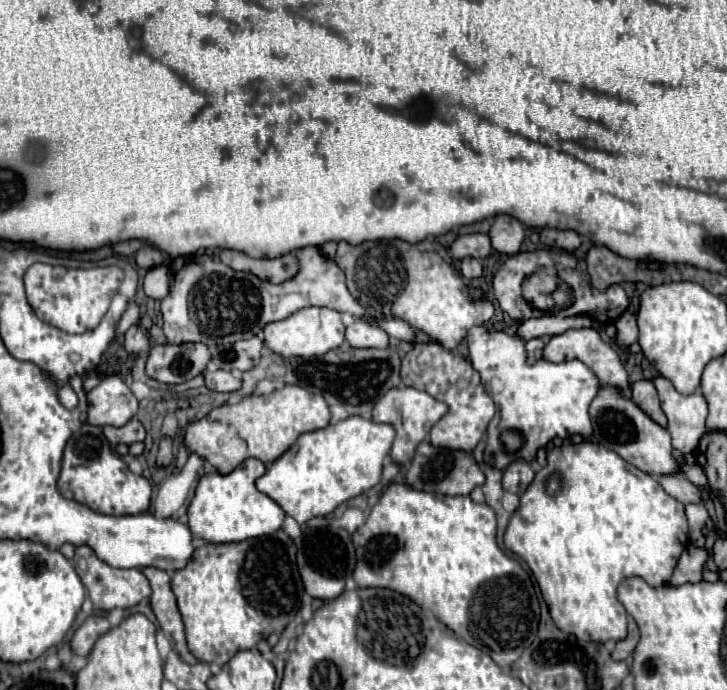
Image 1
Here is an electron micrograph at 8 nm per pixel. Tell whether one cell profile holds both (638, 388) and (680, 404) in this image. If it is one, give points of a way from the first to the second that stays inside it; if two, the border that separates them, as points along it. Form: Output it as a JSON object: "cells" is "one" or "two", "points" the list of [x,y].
{"cells":"two","points":[[651,379],[657,388],[660,406],[663,408],[663,413],[668,419],[667,428]]}

